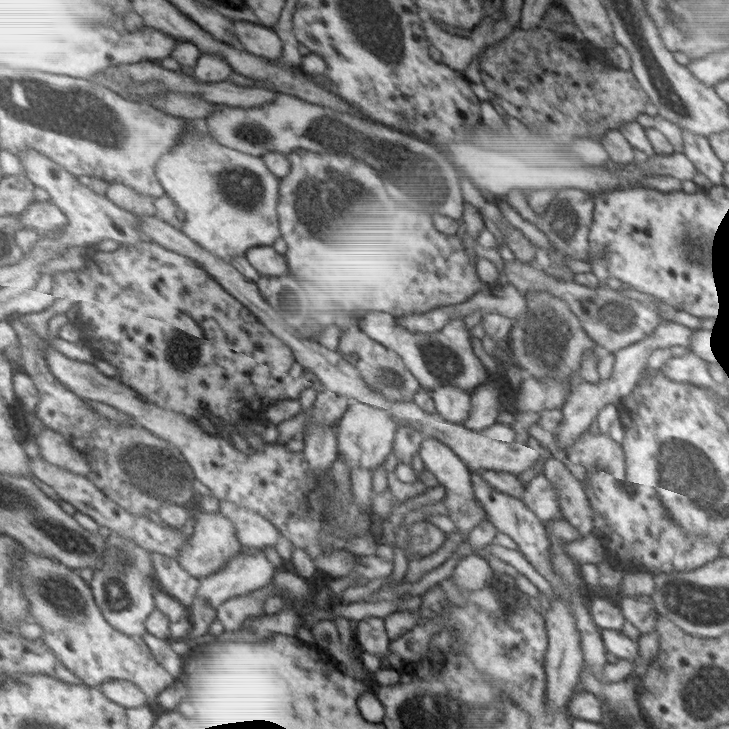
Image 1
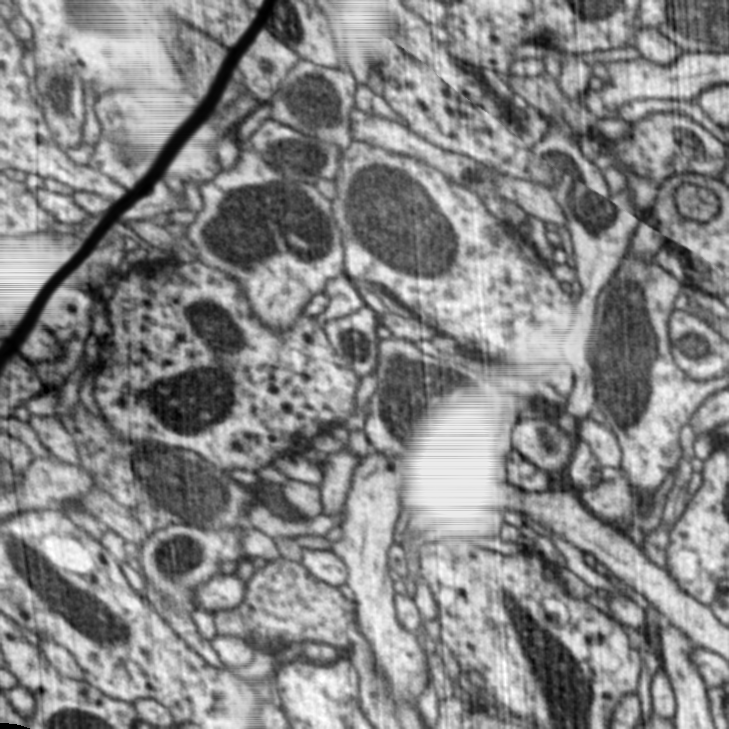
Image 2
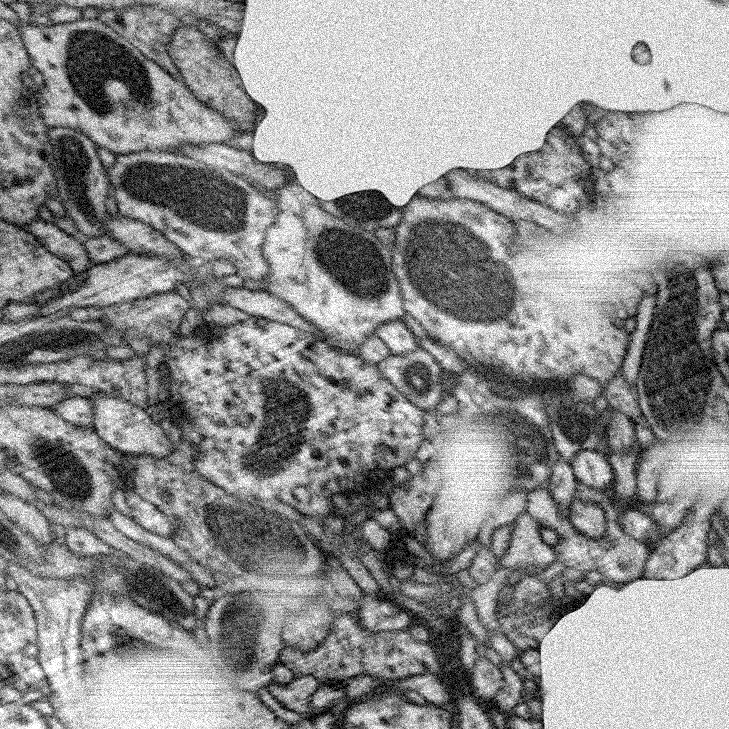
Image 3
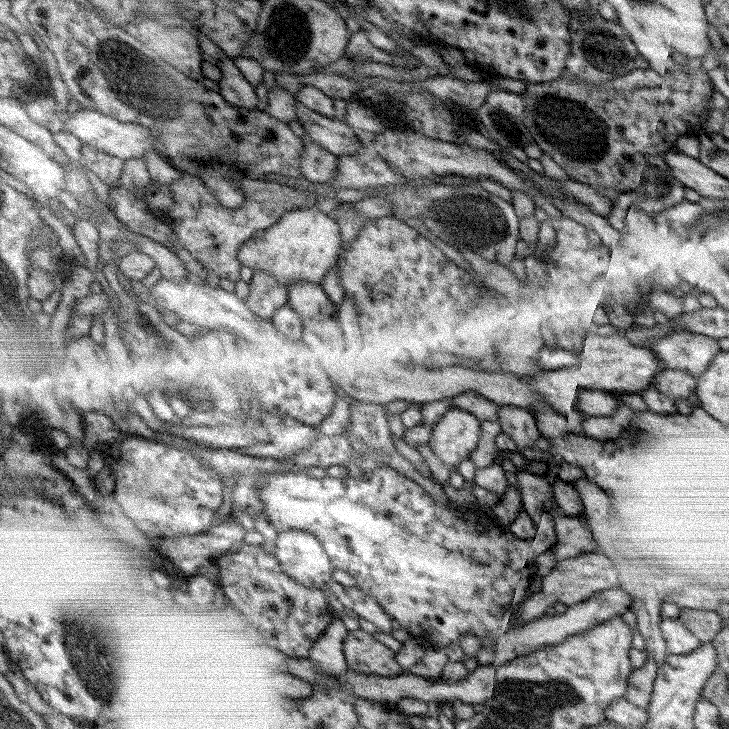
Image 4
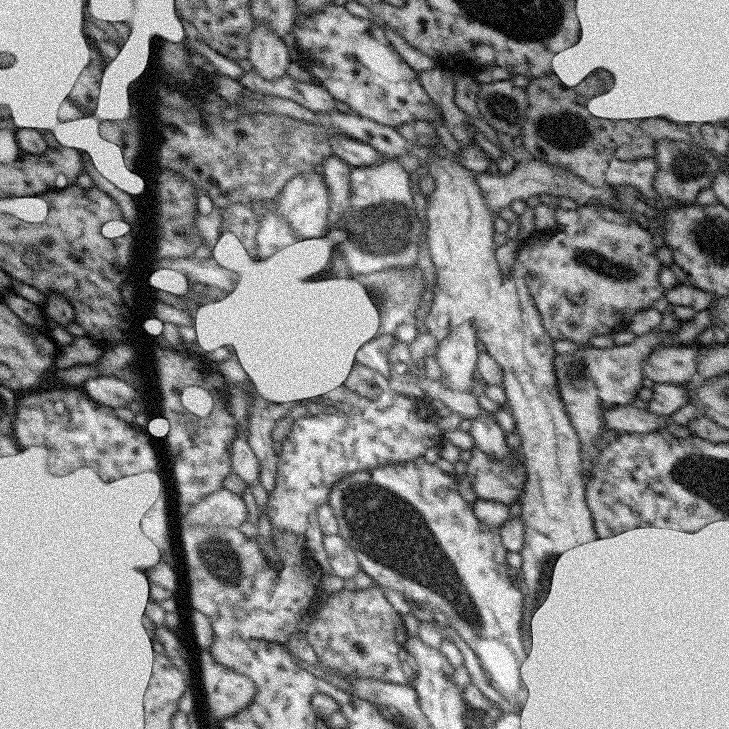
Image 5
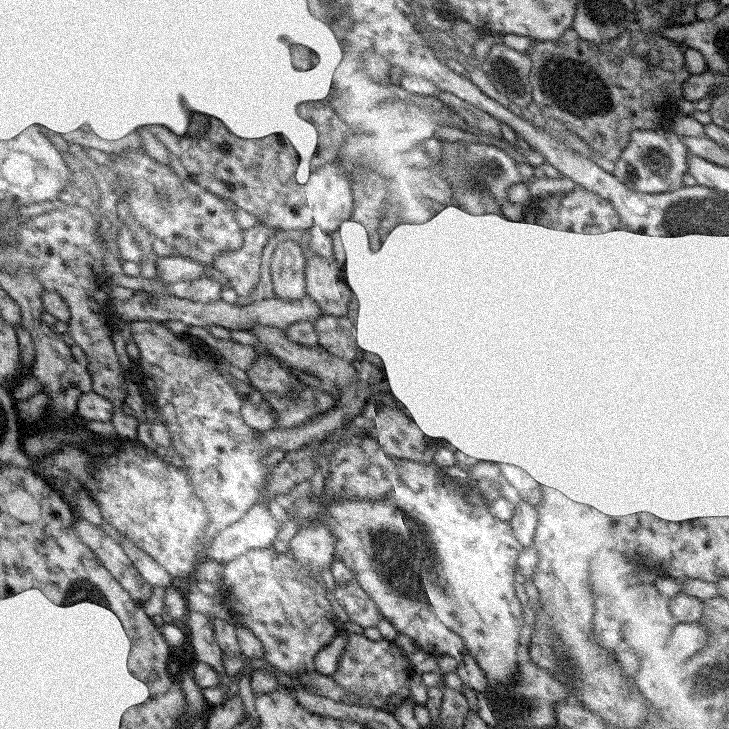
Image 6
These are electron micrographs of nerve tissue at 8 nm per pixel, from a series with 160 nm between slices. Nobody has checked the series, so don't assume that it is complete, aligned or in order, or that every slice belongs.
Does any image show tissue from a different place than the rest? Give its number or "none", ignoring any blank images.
none

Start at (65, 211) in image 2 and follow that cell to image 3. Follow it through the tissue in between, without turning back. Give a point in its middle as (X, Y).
(66, 245)

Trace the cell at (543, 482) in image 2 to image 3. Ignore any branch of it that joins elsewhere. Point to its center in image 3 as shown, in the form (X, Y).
(589, 518)

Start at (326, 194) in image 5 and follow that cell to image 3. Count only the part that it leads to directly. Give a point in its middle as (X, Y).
(337, 275)

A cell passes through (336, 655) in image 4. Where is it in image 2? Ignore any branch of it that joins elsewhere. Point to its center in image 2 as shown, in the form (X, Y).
(322, 699)

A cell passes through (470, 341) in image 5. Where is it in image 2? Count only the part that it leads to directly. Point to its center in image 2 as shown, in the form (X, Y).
(372, 511)

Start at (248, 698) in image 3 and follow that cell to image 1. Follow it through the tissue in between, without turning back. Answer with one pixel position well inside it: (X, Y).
(76, 631)

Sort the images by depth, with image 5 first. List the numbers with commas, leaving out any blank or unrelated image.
5, 6, 4, 1, 3, 2

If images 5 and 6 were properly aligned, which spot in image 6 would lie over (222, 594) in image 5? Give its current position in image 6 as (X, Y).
(264, 604)

